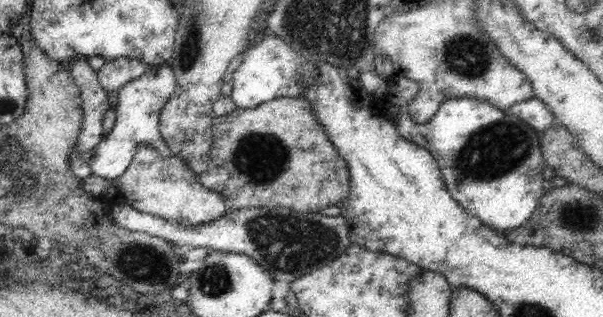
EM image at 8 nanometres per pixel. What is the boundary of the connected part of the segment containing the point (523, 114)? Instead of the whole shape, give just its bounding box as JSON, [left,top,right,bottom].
[505,96,555,134]

